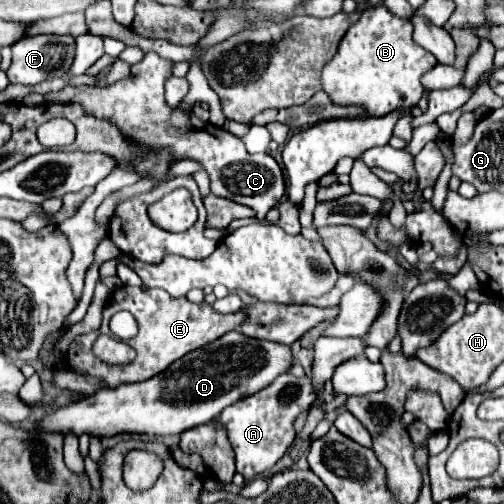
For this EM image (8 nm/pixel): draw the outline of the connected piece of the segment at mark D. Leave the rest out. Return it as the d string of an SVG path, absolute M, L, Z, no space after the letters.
M234 330L224 334L218 342L188 352L154 378L122 384L118 388L102 388L94 396L56 410L40 422L40 428L52 432L56 430L62 434L72 430L76 436L86 432L100 438L120 432L136 432L148 436L182 434L188 428L216 420L226 406L272 384L274 378L290 372L292 364L294 356L290 346L250 338Z

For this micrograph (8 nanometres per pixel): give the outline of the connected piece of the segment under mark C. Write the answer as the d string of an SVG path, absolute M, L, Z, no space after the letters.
M146 52L144 60L130 68L130 76L112 86L68 86L62 92L46 94L46 100L62 104L80 102L90 114L114 120L114 124L118 124L130 140L138 140L138 144L150 144L150 148L174 148L176 160L198 160L210 176L212 194L244 204L256 212L258 220L264 220L266 212L284 196L284 178L276 160L270 154L248 154L238 136L210 122L202 122L192 110L180 110L178 106L170 108L164 98L164 84L168 78L172 78L172 62L156 52Z

